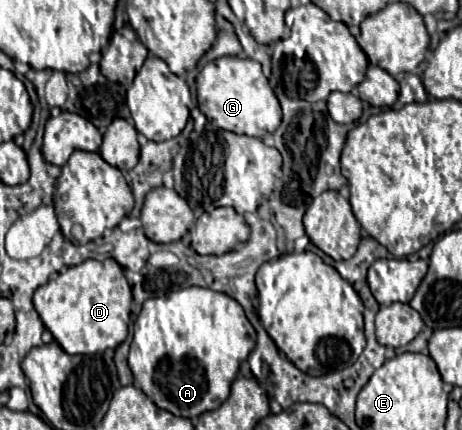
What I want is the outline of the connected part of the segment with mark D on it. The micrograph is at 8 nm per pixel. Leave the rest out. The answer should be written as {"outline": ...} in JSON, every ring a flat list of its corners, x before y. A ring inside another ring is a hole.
{"outline":[[112,258,102,262,84,260,78,266,64,268,64,272,34,292,32,302,44,326,68,354,104,352,116,348,128,336,132,290,122,268]]}

